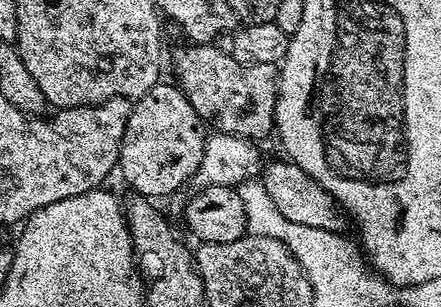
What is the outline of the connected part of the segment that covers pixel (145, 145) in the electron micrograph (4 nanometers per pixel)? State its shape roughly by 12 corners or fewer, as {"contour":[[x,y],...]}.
{"contour":[[179,84],[133,104],[118,173],[157,199],[197,176],[205,122]]}

